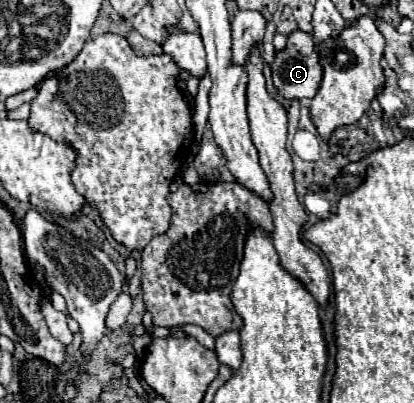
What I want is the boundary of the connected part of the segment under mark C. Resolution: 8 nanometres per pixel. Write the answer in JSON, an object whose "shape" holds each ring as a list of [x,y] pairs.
{"shape":[[[301,29],[289,33],[287,47],[283,51],[275,53],[275,61],[271,65],[271,71],[273,71],[273,85],[277,87],[281,97],[285,97],[285,99],[303,99],[303,97],[311,99],[317,93],[319,83],[323,79],[323,67],[319,63],[319,53],[317,53],[313,35],[305,33]]]}

